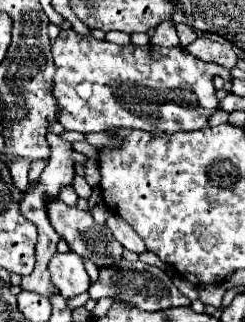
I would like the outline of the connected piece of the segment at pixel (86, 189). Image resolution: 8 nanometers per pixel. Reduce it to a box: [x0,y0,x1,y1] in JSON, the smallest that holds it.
[72,173,92,199]

